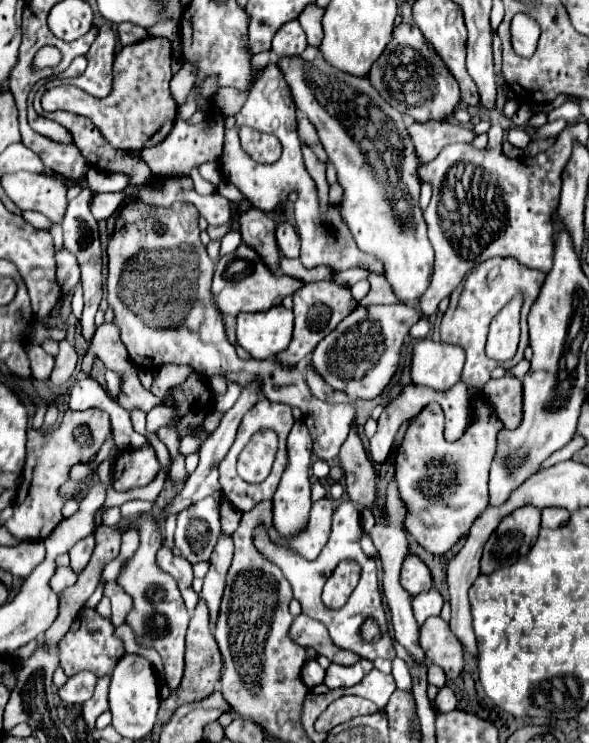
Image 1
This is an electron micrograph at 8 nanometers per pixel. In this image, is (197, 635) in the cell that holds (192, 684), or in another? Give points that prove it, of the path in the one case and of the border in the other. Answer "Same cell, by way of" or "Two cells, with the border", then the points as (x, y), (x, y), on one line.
Same cell, by way of (200, 660)

